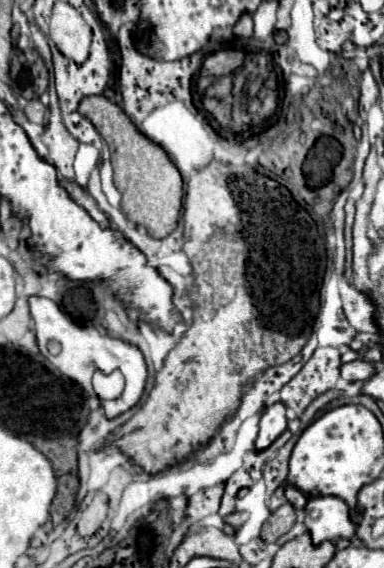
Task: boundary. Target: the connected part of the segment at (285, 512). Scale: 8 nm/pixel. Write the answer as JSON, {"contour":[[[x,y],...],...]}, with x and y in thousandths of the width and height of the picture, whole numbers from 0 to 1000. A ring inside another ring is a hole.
{"contour":[[[742,886],[716,903],[706,903],[706,910],[695,914],[695,921],[680,931],[680,949],[690,956],[716,956],[763,924],[768,924],[768,896],[758,886]]]}

